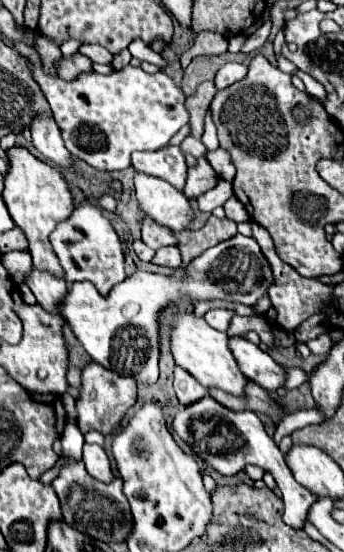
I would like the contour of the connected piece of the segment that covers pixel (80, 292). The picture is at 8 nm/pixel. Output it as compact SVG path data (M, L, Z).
M234 236L230 240L216 244L214 248L208 248L202 256L194 258L186 270L178 268L172 278L140 270L132 278L116 284L108 296L100 296L94 284L76 282L68 288L68 294L58 304L58 314L68 322L74 336L80 340L82 348L88 352L88 356L96 364L100 364L108 370L116 370L122 376L132 376L136 382L154 384L158 380L158 356L160 356L156 316L162 308L166 308L166 304L180 302L180 300L220 298L220 300L242 302L242 304L254 306L258 302L258 298L270 288L270 284L272 284L272 270L270 270L270 264L266 262L266 258L262 256L256 240L246 238L246 236Z

